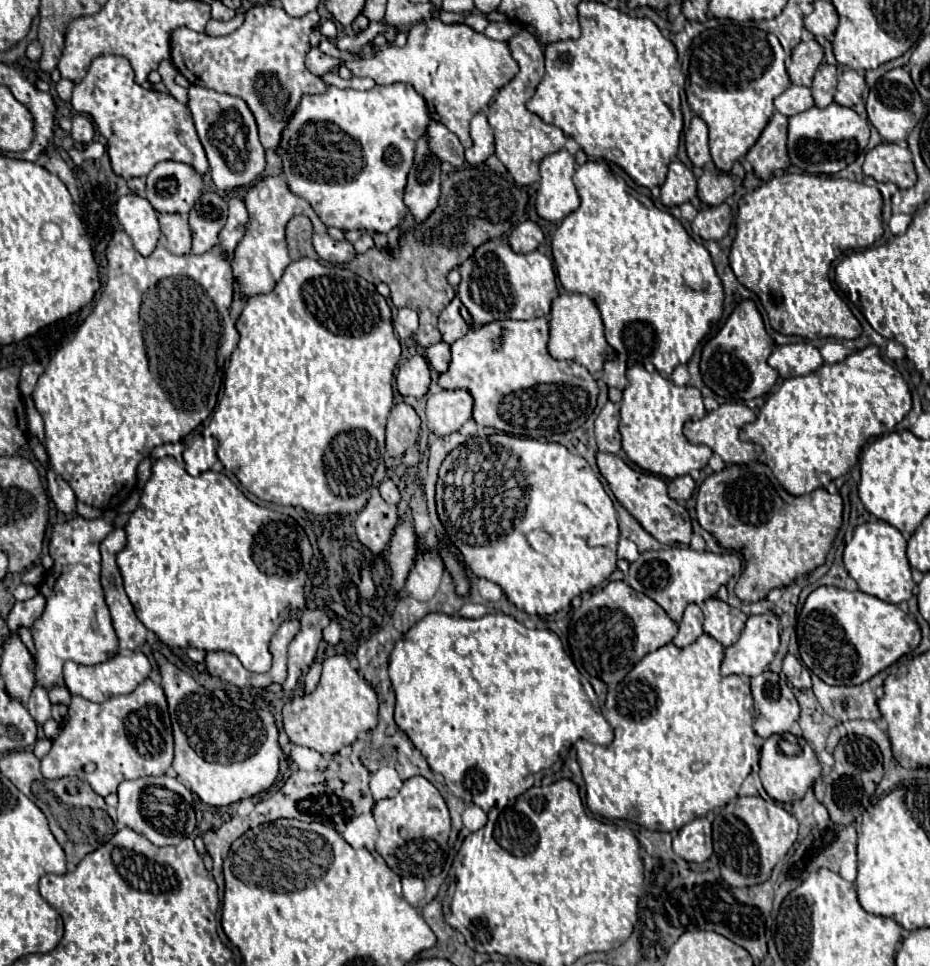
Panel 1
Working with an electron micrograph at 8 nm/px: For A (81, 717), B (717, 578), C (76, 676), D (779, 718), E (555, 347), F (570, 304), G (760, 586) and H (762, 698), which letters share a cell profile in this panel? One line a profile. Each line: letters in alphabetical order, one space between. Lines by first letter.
A
B
C
D H
E F
G

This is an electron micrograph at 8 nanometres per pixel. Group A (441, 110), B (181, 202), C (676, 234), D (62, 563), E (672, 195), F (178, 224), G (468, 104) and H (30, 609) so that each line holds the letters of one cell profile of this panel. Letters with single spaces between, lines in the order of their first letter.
A G
B
C
D
E
F
H

